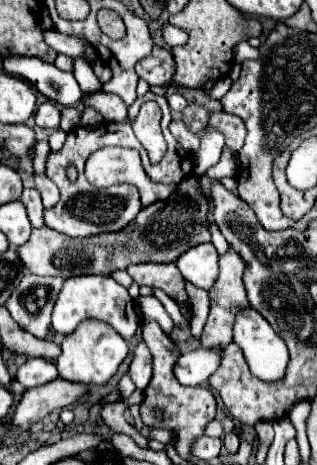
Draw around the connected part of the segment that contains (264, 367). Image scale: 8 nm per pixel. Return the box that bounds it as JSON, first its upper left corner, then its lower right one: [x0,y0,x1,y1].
[234,307,288,381]

